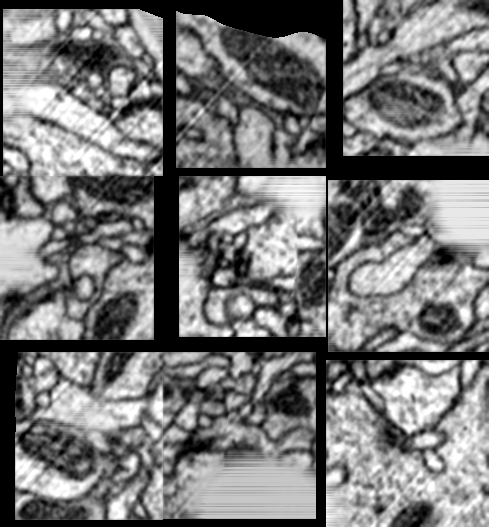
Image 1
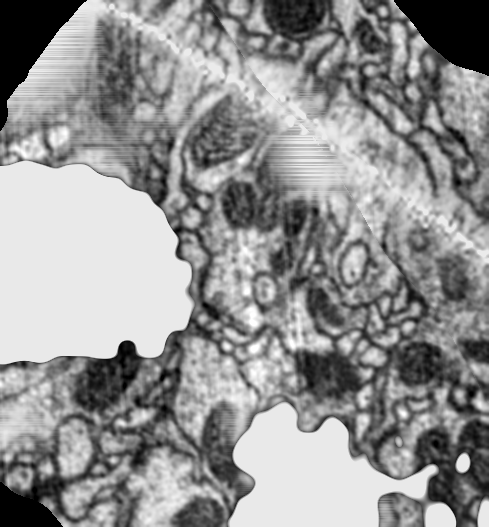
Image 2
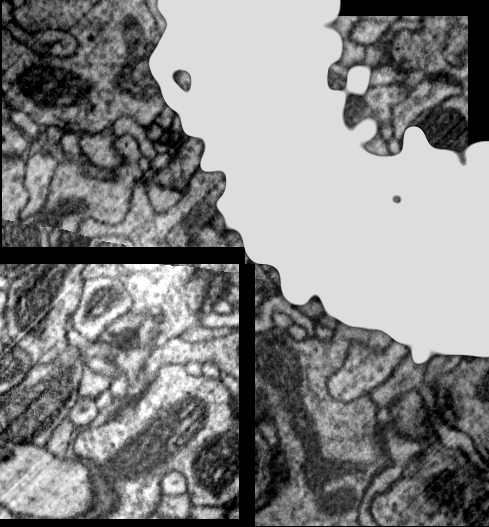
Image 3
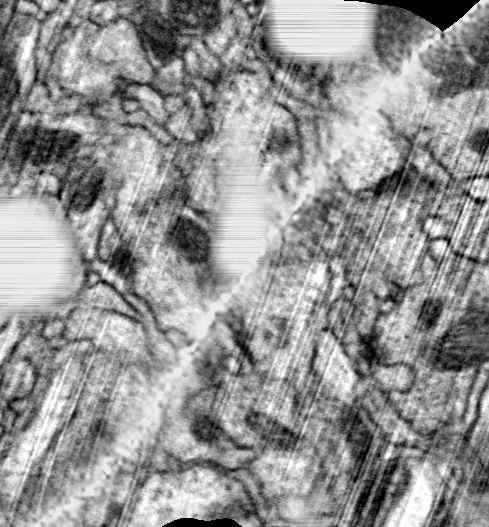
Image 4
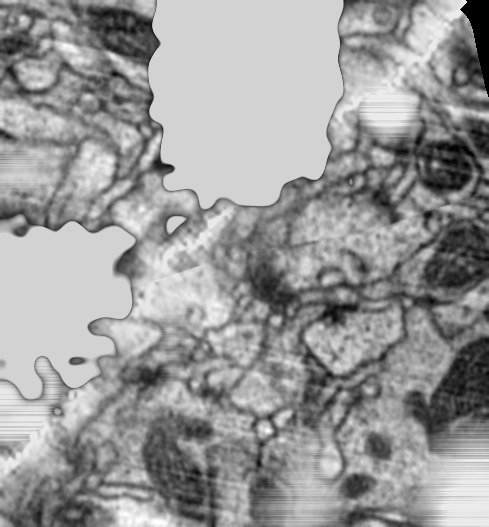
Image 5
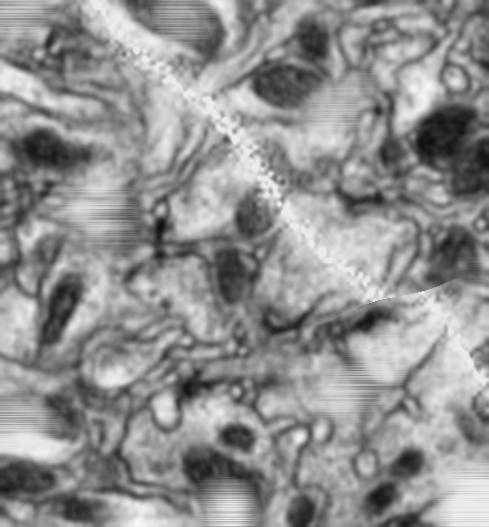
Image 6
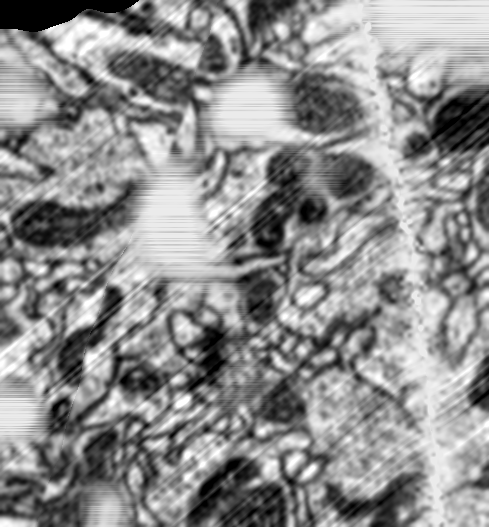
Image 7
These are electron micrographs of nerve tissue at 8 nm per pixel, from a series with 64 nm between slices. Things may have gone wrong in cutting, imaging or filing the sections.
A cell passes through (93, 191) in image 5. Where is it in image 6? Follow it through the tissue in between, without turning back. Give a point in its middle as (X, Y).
(164, 134)

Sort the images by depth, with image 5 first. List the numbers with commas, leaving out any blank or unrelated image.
5, 4, 6, 1, 7, 2, 3

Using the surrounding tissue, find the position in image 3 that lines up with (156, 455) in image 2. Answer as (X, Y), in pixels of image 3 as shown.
(15, 168)

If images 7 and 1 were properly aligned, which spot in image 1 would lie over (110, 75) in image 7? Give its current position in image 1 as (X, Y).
(220, 49)

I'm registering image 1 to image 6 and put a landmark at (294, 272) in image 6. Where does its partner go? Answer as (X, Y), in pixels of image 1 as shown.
(360, 296)

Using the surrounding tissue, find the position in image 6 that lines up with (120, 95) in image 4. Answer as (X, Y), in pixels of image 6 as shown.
(374, 107)

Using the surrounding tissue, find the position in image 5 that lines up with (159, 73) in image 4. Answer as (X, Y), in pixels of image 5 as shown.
(374, 143)

